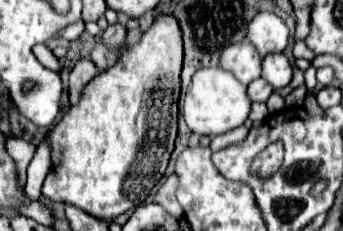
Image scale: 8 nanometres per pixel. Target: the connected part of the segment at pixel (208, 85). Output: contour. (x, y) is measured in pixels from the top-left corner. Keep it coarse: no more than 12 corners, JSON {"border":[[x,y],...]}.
{"border":[[218,63],[193,75],[181,111],[215,137],[247,121],[247,87]]}

